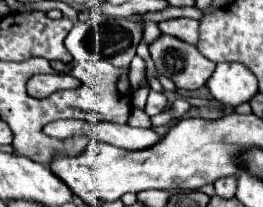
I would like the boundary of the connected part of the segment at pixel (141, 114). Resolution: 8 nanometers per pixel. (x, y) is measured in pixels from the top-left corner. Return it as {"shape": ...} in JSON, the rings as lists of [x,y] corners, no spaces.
{"shape":[[[133,109],[127,123],[133,127],[151,128],[150,117],[143,110]]]}

